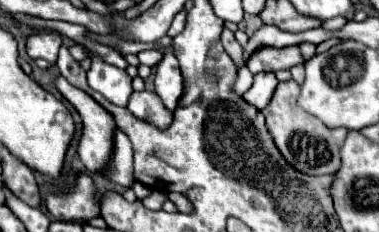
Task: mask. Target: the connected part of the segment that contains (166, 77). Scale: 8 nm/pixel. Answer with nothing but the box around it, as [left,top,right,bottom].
[154,52,184,114]

